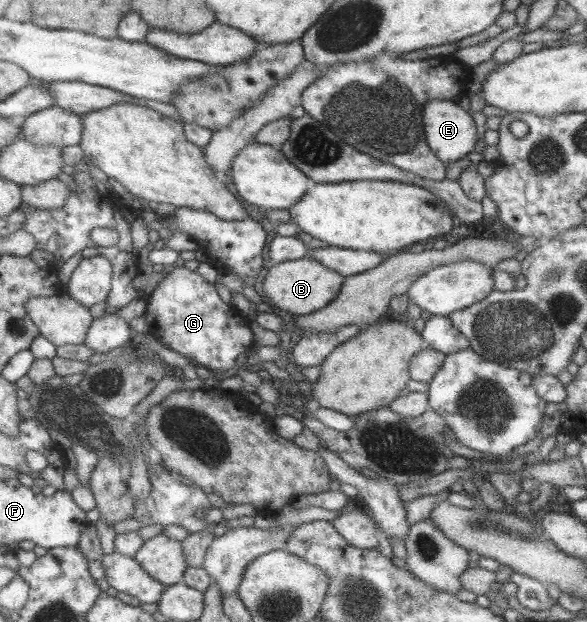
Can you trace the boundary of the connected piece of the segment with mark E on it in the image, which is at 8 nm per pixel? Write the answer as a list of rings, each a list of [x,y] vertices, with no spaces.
[[[427,99],[424,102],[423,113],[424,135],[428,147],[433,154],[440,157],[441,162],[447,166],[467,156],[472,151],[477,138],[475,137],[475,125],[469,113],[459,107],[452,100]]]

